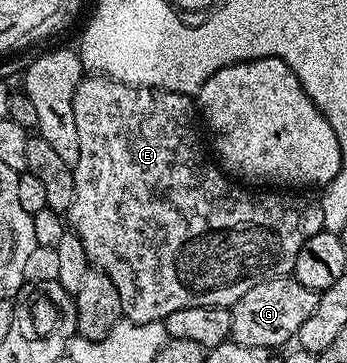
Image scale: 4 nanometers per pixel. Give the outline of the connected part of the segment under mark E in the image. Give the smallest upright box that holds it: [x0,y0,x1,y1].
[69,76,325,322]

